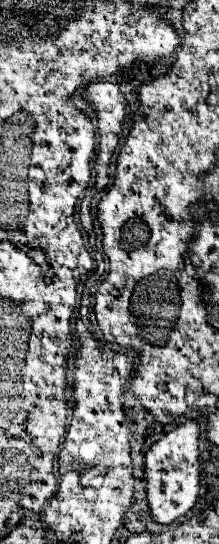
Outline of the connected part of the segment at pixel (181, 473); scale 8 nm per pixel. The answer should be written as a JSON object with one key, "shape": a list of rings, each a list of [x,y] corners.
{"shape":[[[187,420],[171,432],[165,432],[145,454],[145,482],[151,514],[161,524],[171,524],[185,516],[197,502],[201,490],[201,462],[199,462],[199,422]]]}

